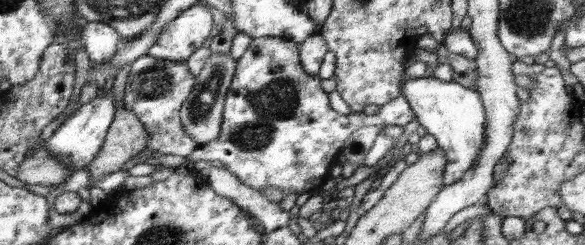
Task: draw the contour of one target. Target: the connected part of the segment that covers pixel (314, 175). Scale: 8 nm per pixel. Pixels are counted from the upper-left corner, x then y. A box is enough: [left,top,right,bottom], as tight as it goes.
[189,37,415,197]

